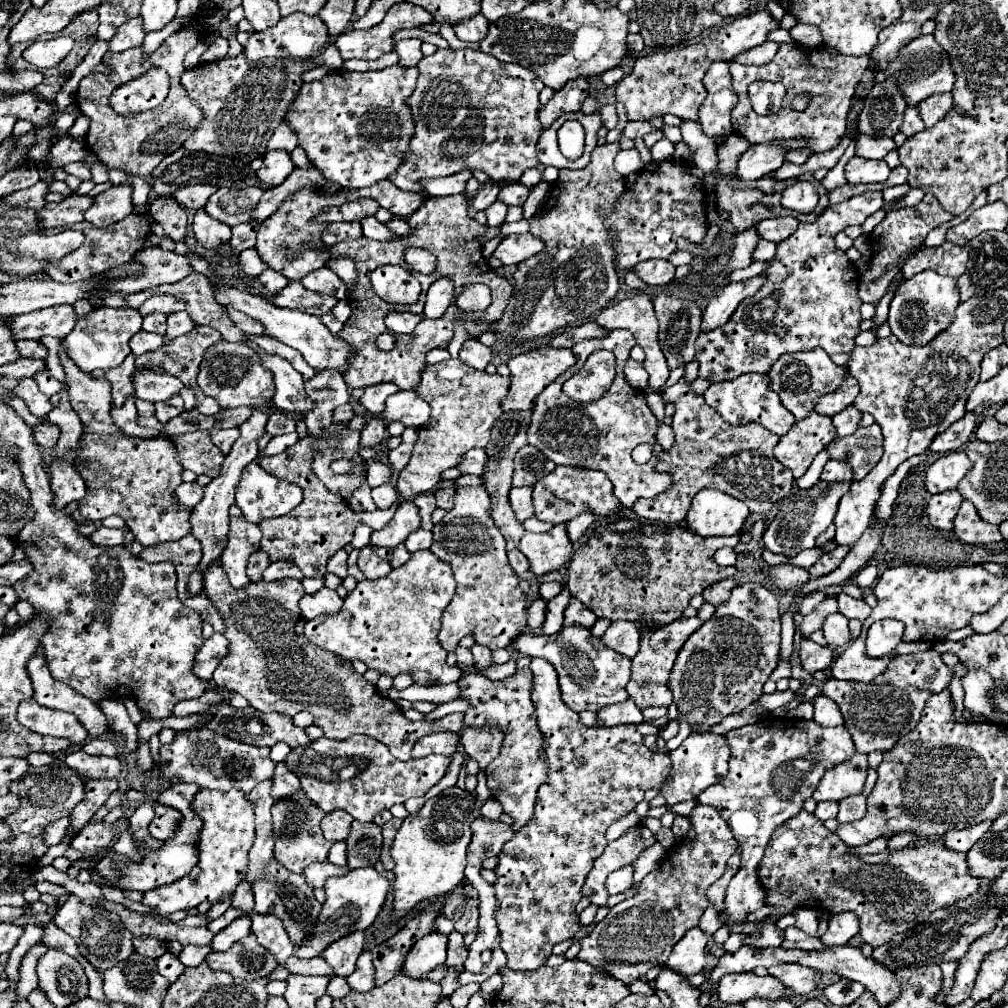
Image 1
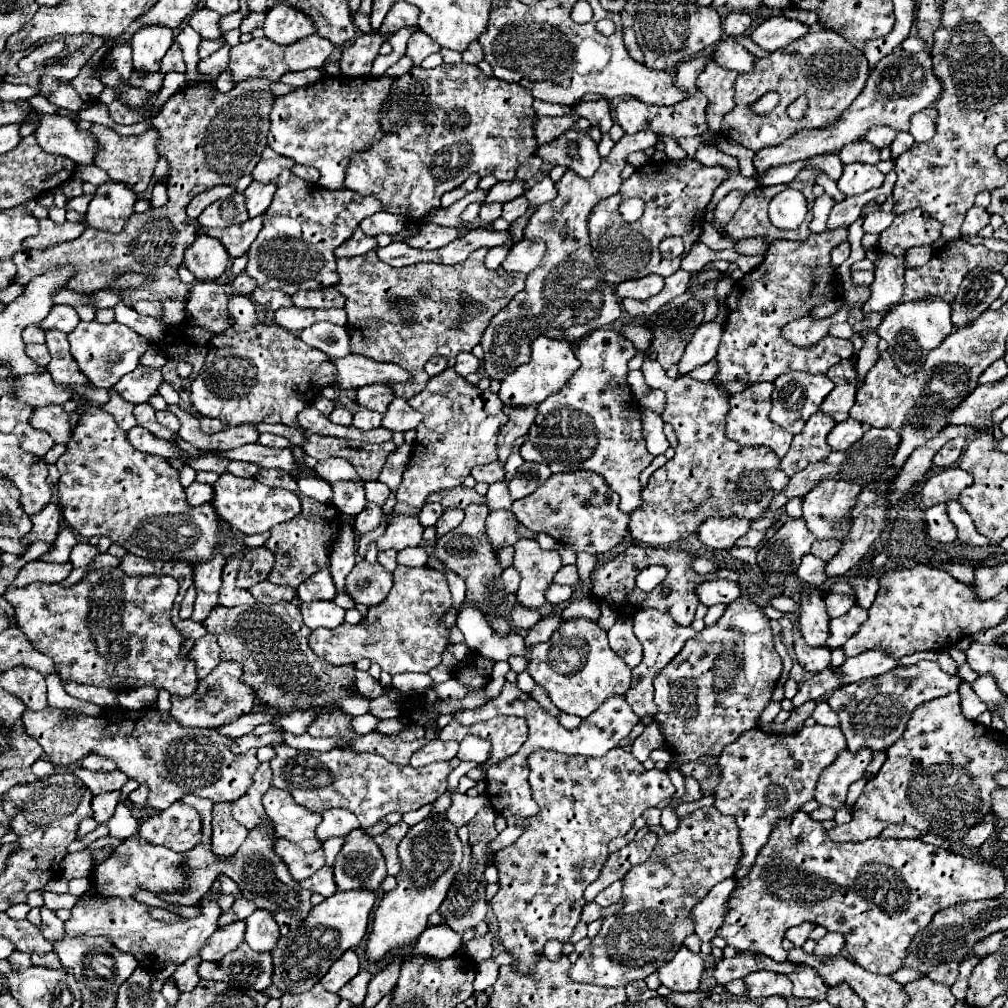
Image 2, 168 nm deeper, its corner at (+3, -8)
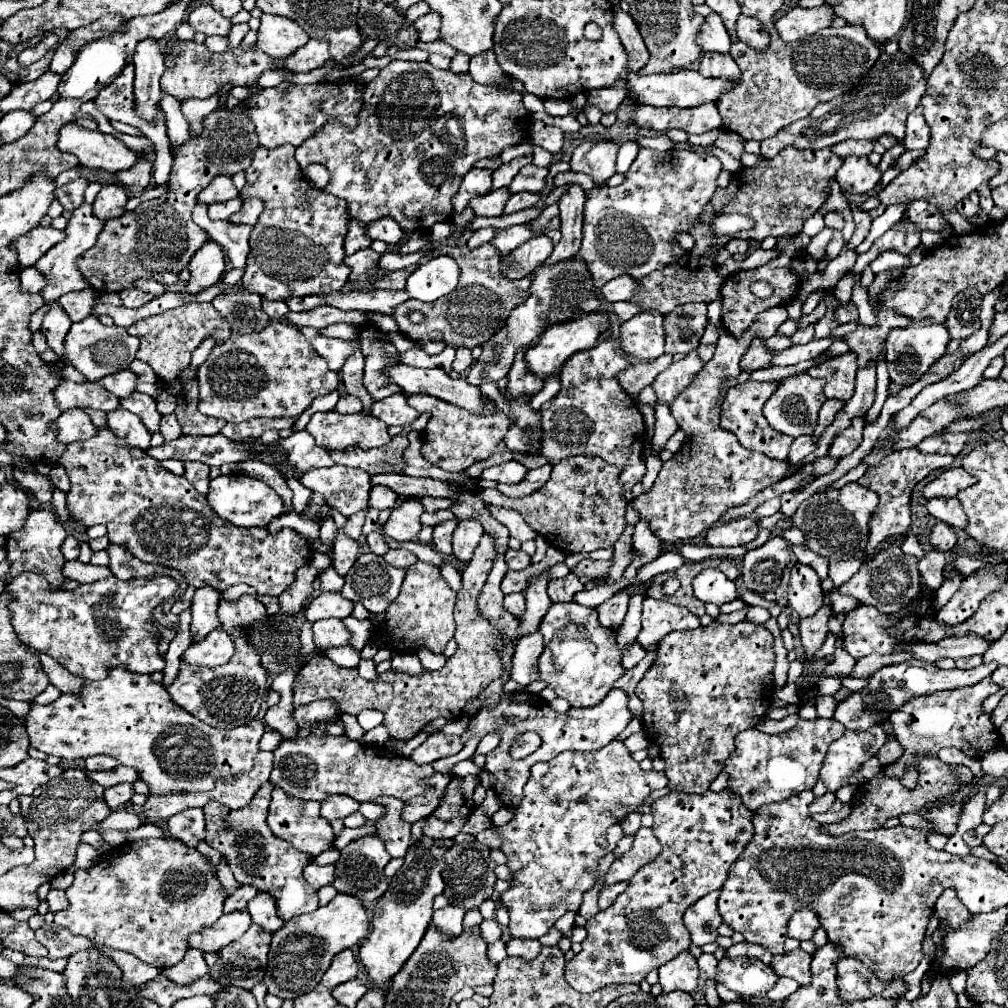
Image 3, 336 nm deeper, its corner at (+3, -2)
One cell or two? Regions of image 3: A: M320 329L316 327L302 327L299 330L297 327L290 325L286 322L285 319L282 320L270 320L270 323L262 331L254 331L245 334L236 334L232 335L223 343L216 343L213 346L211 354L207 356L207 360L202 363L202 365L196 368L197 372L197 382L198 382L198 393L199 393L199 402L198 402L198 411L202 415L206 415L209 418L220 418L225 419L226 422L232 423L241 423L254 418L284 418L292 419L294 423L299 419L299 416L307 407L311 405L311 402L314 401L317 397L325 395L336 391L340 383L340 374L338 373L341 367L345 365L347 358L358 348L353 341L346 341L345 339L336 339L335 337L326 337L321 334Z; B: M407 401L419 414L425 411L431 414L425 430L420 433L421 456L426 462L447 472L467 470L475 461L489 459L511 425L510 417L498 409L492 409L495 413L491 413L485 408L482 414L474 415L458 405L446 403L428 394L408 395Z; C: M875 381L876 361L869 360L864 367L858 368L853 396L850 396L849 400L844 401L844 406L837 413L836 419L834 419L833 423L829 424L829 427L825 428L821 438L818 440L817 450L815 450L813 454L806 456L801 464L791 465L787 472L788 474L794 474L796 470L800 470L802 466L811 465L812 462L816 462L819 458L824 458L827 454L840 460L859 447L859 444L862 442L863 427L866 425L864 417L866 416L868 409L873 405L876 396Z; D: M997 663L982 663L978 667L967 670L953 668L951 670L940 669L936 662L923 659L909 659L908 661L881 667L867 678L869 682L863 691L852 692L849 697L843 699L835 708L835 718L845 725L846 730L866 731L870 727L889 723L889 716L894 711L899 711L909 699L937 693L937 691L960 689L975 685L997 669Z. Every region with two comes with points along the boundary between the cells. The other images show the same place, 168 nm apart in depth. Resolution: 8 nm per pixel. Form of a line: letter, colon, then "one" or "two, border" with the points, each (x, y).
A: two, border (300, 330), (312, 348), (337, 372)
B: one
C: two, border (863, 418), (857, 416), (849, 426), (841, 431), (830, 442), (827, 449), (828, 453)
D: one

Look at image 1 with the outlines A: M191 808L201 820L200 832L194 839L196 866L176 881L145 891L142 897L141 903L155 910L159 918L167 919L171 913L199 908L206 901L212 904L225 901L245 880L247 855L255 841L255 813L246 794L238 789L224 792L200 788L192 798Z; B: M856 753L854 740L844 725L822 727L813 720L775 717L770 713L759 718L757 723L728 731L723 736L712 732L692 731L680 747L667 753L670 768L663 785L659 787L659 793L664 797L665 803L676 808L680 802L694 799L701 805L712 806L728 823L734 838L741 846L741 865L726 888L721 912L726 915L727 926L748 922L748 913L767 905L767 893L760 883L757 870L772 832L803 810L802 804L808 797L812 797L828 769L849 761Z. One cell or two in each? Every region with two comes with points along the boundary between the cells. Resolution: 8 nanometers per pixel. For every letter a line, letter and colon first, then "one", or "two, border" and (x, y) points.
A: one
B: two, border (723, 735), (730, 750), (727, 774), (716, 784), (712, 784), (705, 789), (697, 799)

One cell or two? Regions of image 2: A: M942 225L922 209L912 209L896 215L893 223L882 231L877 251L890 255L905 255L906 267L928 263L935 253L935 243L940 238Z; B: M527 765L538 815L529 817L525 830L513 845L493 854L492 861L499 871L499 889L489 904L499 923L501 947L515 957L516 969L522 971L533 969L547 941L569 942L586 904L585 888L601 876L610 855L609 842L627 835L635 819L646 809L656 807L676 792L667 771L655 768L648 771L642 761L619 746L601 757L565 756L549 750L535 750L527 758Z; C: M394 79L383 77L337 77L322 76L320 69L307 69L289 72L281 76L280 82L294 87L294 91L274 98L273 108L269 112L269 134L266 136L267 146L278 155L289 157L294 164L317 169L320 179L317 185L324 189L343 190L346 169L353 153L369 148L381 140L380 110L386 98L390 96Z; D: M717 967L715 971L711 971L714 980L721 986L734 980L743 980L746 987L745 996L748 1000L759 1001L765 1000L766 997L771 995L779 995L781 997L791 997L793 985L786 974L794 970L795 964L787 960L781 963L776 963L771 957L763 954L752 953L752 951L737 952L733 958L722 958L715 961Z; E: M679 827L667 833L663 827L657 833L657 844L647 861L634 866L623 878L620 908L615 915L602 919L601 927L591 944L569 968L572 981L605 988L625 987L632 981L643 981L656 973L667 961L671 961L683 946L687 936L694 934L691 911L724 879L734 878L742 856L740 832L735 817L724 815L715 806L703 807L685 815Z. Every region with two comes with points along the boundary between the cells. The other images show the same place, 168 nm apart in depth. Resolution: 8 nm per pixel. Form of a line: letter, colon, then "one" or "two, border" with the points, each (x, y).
A: two, border (931, 244), (913, 246), (904, 254)
B: one
C: two, border (322, 76), (316, 82), (295, 89)
D: two, border (785, 974), (757, 969), (749, 972), (742, 979)
E: one

